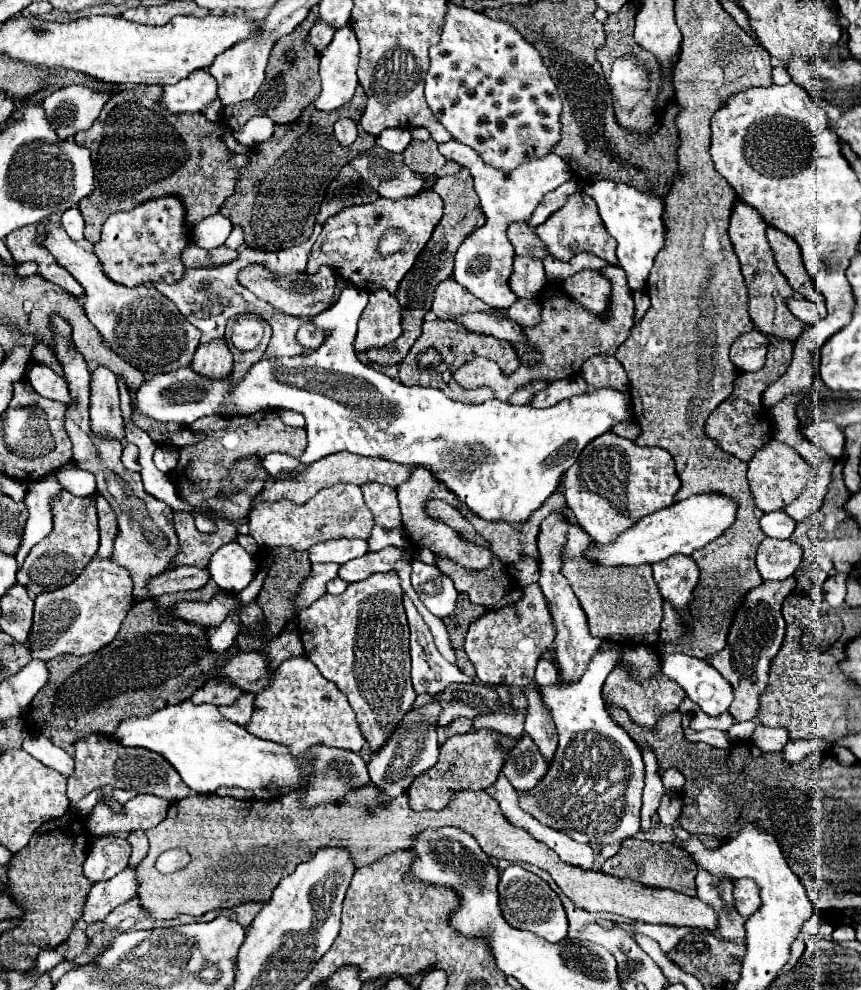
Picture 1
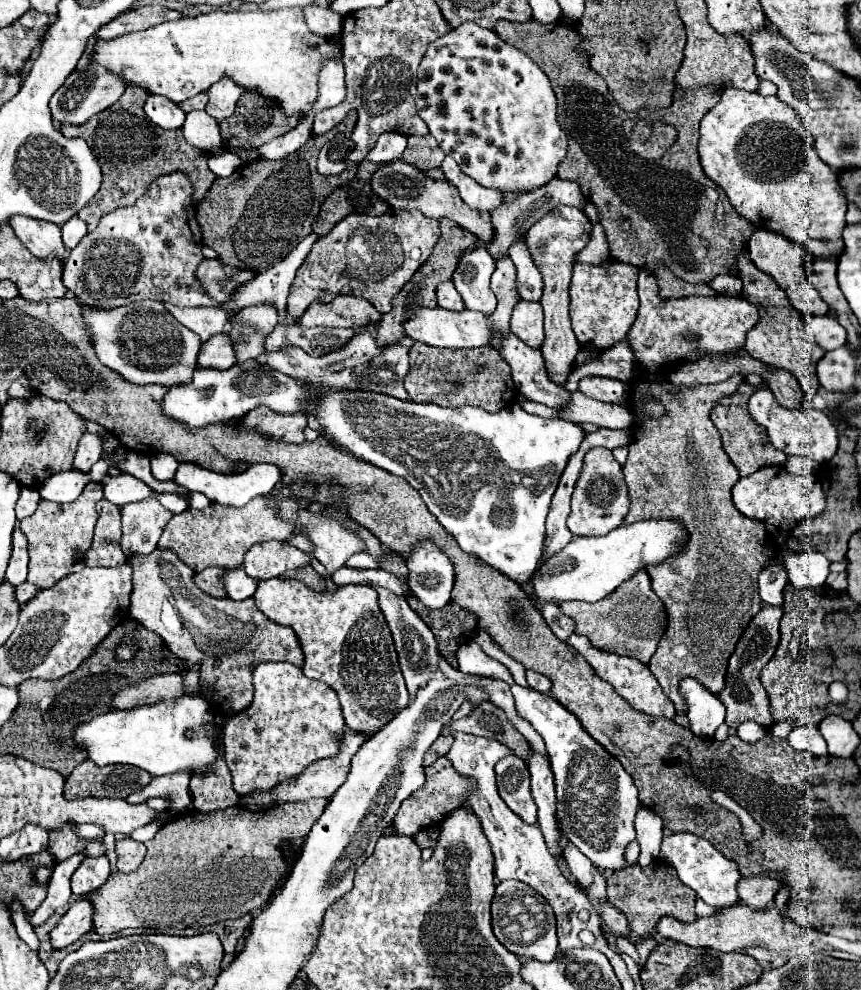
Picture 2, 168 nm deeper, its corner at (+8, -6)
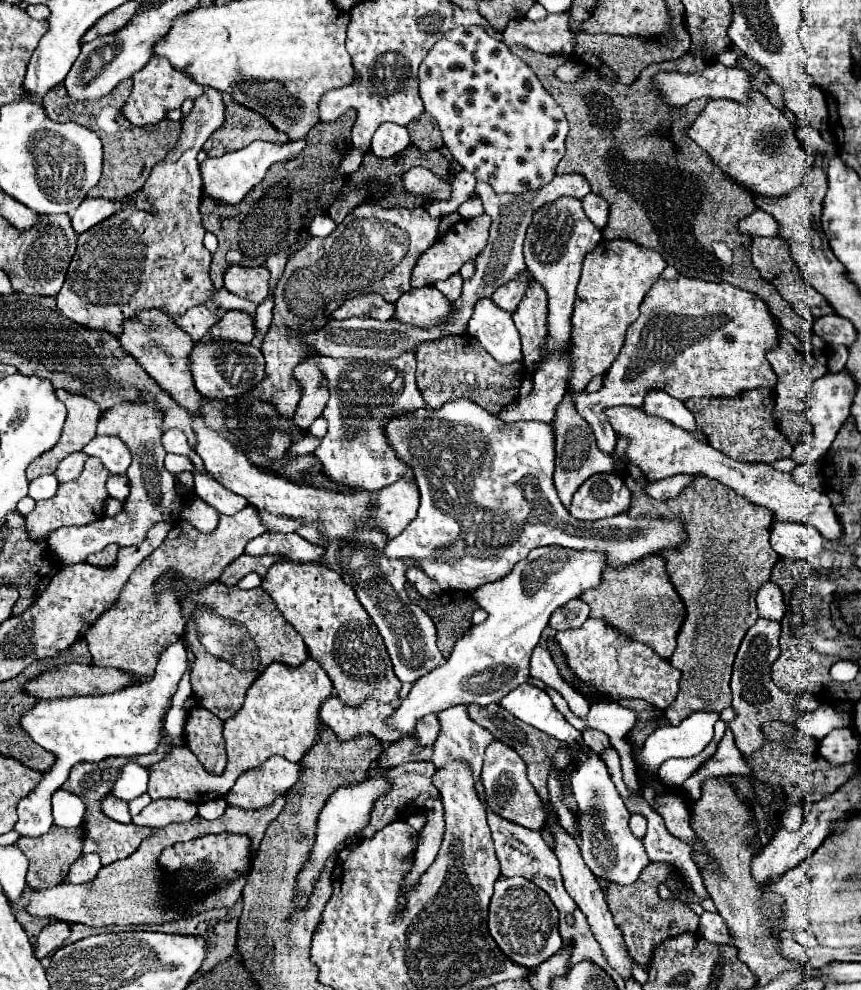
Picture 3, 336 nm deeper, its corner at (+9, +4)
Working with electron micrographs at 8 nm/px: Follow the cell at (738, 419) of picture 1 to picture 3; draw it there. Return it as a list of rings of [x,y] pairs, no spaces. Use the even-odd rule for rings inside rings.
[[[766,389],[740,391],[734,397],[692,397],[686,399],[684,405],[708,435],[710,445],[734,461],[774,463],[776,459],[792,455],[792,443],[776,431],[776,421],[772,419],[774,395]]]

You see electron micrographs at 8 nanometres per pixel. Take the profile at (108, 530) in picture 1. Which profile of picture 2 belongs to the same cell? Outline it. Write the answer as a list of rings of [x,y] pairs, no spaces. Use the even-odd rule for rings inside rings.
[[[101,499],[97,503],[99,521],[95,527],[95,539],[91,549],[87,551],[85,565],[89,567],[119,567],[127,561],[125,553],[121,553],[117,539],[121,537],[121,515],[119,507]]]

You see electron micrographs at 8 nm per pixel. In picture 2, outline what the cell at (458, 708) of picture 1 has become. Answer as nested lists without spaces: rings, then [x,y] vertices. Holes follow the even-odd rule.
[[[483,703],[479,707],[475,707],[465,719],[451,723],[451,731],[463,731],[463,733],[501,741],[503,745],[507,745],[513,751],[513,755],[523,757],[525,763],[531,757],[531,747],[529,747],[527,739],[511,725],[511,721],[505,717],[505,713],[499,707],[495,707],[493,703]]]

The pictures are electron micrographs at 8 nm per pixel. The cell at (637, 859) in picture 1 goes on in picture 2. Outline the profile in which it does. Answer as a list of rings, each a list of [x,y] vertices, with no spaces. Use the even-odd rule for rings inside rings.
[[[655,859],[653,863],[649,863],[647,867],[641,865],[629,865],[617,873],[613,873],[607,879],[607,901],[617,907],[625,917],[627,917],[627,927],[629,927],[629,941],[635,945],[641,939],[649,937],[651,933],[655,933],[657,927],[657,919],[663,915],[669,915],[677,921],[683,923],[691,923],[695,921],[695,899],[697,893],[683,885],[683,881],[677,877],[677,871],[667,865],[665,861]]]

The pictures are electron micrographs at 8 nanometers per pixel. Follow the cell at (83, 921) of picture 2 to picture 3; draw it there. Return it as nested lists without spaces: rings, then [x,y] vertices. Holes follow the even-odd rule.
[[[60,919],[48,923],[48,925],[40,931],[40,935],[38,935],[36,949],[34,949],[36,957],[38,957],[38,959],[48,957],[52,951],[56,951],[58,947],[62,947],[62,943],[64,943],[64,939],[66,939],[68,935],[70,935],[70,923],[60,921]]]

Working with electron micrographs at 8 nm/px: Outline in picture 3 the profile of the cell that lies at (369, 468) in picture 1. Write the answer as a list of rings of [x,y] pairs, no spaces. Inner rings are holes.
[[[246,505],[236,515],[222,515],[218,527],[212,533],[202,533],[192,527],[188,521],[180,519],[168,531],[164,543],[152,551],[130,575],[128,585],[120,593],[120,601],[116,601],[90,629],[84,639],[88,641],[88,649],[92,653],[94,663],[98,667],[116,667],[128,673],[134,673],[138,681],[154,675],[160,655],[166,651],[170,643],[180,641],[184,633],[184,617],[180,615],[180,589],[166,593],[152,593],[152,583],[168,569],[174,569],[192,589],[200,589],[220,577],[220,571],[244,553],[244,547],[250,539],[266,533],[264,523],[258,517],[256,507]]]

